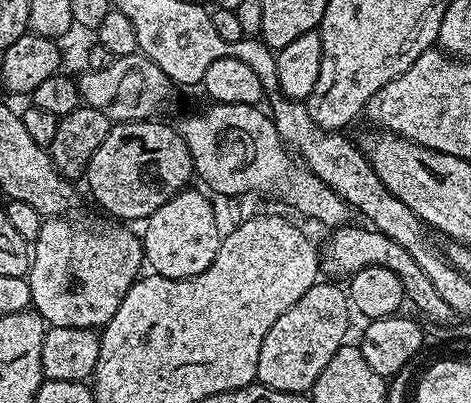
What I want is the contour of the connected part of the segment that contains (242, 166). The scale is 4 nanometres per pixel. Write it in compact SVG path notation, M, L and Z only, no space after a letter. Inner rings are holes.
M215 102L208 106L198 115L187 116L179 123L179 130L191 153L196 178L201 178L214 196L270 195L328 229L343 227L350 222L350 206L303 162L294 158L270 116L264 110L261 112L260 106Z

